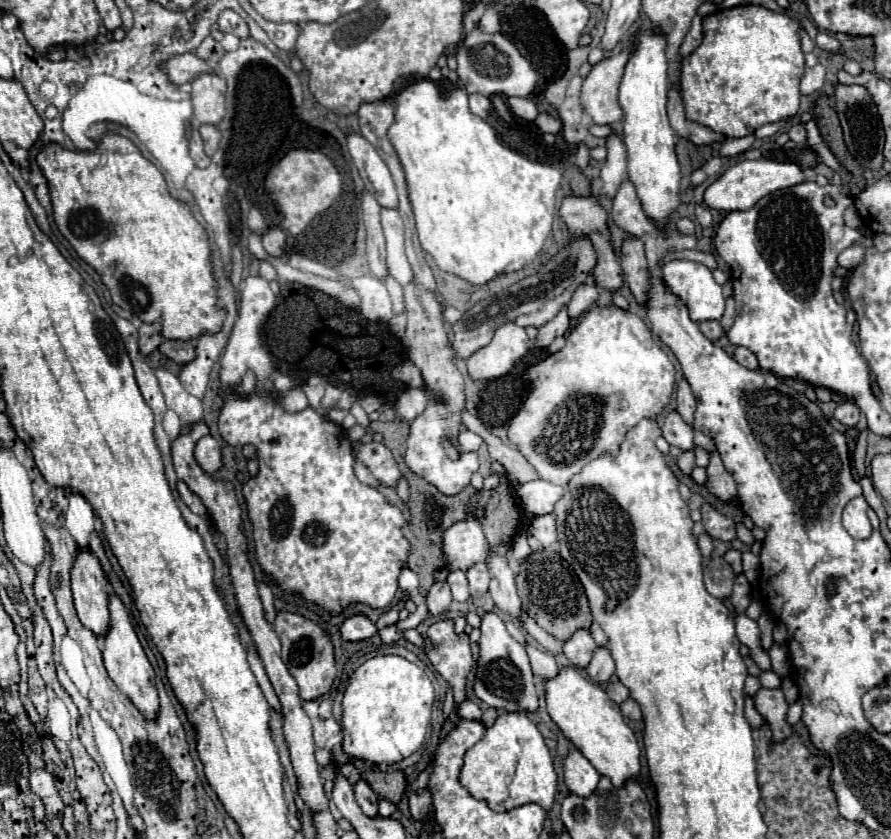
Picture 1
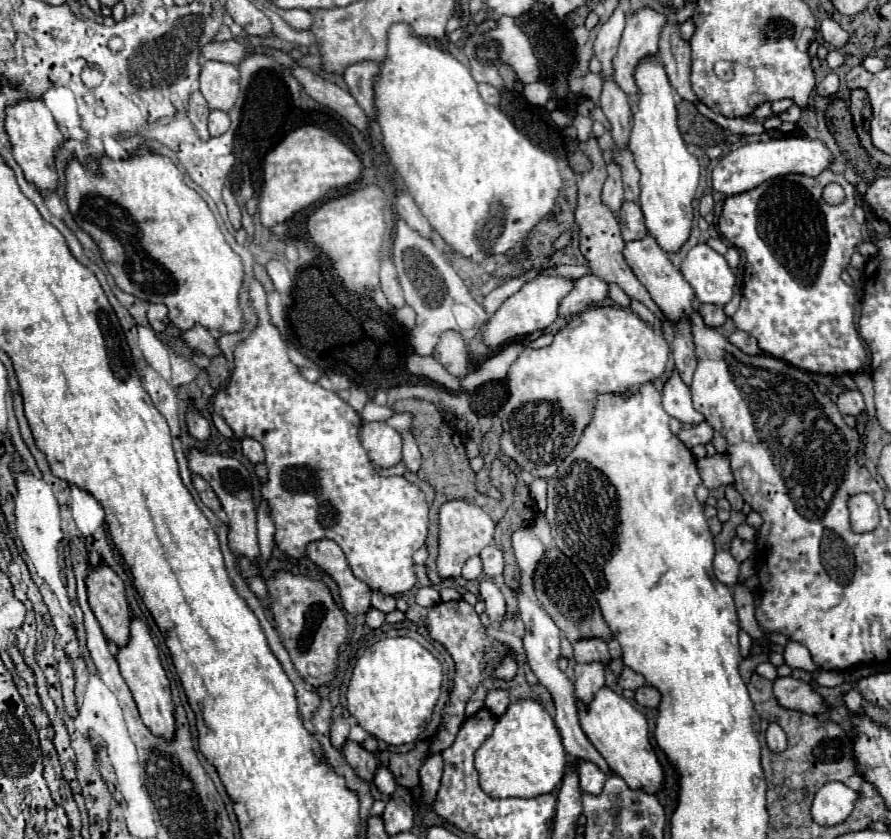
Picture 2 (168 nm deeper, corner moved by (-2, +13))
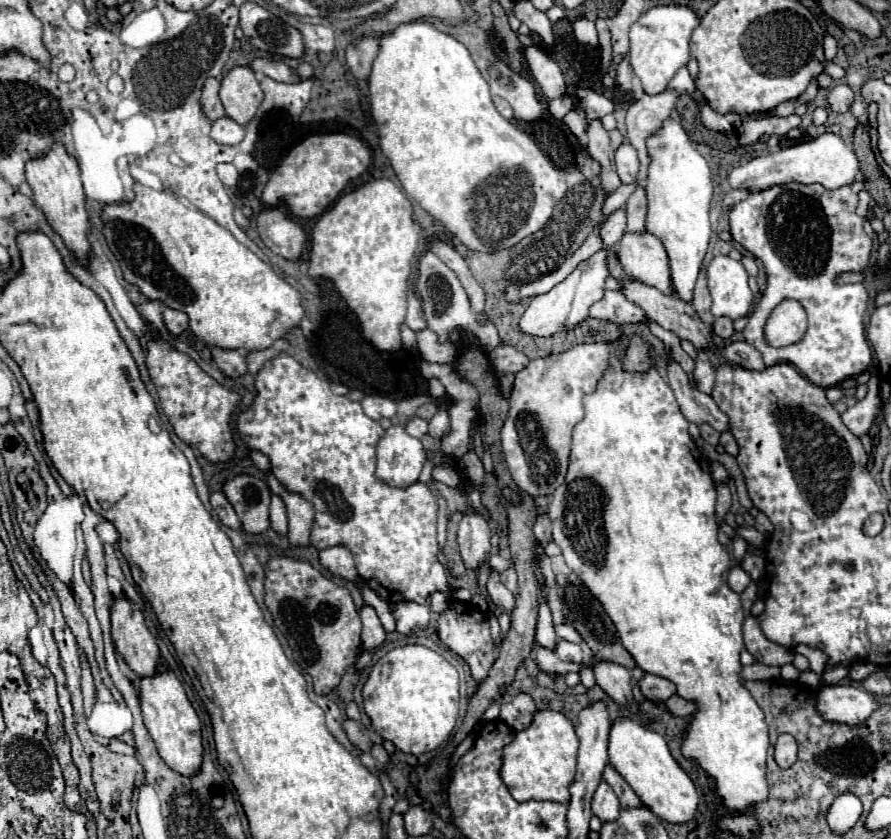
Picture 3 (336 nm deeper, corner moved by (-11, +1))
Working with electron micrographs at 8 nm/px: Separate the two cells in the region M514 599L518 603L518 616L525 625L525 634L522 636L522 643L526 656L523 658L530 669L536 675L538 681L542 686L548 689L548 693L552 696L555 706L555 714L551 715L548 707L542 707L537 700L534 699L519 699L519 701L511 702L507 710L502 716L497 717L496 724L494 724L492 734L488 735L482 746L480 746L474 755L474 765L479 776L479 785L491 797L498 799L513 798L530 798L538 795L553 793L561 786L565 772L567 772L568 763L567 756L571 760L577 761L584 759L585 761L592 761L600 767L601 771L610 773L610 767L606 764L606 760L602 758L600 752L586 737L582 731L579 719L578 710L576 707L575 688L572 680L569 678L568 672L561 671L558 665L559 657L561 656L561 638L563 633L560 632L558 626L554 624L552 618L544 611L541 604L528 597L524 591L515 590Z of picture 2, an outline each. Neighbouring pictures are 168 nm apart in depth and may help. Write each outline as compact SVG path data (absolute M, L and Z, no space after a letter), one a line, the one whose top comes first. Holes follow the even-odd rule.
M520 589L515 590L514 593L514 599L516 599L516 603L518 603L518 616L520 616L521 621L524 622L525 625L525 634L522 636L522 643L524 651L526 651L526 656L523 658L523 661L527 663L540 684L548 689L548 693L552 696L551 699L555 706L553 719L560 733L560 738L567 756L569 756L573 762L578 759L592 761L596 763L597 767L600 767L601 771L609 774L610 767L606 764L606 760L604 760L600 752L592 746L592 743L590 743L588 737L586 737L586 734L582 731L578 719L574 684L569 678L568 672L561 671L558 665L559 657L561 656L560 643L563 633L560 632L558 626L554 624L552 618L548 616L548 613L544 611L541 604L530 599L530 597L528 597L529 595Z
M534 699L511 702L504 714L497 717L492 734L475 751L479 785L487 795L498 799L530 798L553 793L561 786L568 768L566 750L553 715L540 704Z

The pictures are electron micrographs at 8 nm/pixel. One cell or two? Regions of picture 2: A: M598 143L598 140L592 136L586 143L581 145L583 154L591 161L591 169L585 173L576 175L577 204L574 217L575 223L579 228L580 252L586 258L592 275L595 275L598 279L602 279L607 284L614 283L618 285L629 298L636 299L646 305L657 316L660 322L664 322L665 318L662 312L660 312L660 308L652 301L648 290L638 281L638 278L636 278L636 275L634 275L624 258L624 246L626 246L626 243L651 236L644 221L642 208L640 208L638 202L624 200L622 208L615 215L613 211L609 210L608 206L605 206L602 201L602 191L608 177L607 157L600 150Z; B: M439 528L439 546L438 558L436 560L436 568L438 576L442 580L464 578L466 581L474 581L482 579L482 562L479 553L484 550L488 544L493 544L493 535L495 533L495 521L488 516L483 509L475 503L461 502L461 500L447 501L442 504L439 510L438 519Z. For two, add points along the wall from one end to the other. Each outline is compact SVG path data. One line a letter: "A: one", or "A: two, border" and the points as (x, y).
A: two, border (616, 215), (621, 237), (626, 242)
B: two, border (478, 556), (472, 556), (463, 563), (460, 569), (461, 576)

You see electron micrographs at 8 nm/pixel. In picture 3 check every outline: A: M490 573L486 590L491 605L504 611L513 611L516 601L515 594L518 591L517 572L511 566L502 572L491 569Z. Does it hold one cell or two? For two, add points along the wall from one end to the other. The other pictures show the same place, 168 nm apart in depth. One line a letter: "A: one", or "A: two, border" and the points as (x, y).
A: two, border (500, 572), (500, 580), (514, 595)

